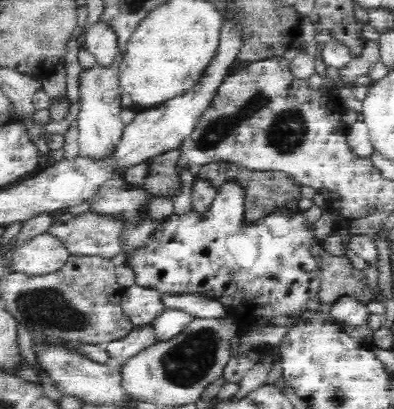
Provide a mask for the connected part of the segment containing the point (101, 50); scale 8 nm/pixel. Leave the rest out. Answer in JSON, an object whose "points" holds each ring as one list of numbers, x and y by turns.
{"points":[[102,20,85,26,84,45,96,63,105,68,115,60,118,52,115,31]]}

